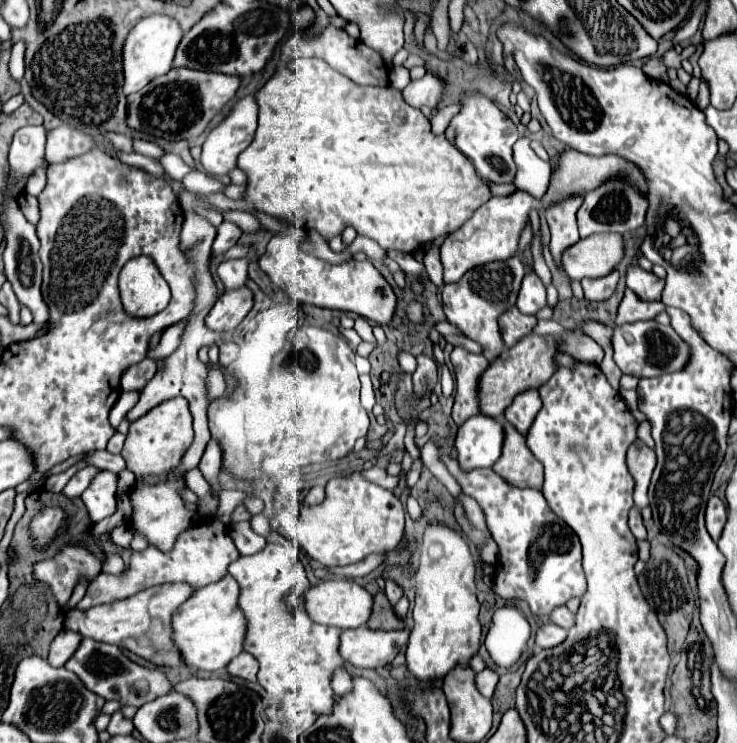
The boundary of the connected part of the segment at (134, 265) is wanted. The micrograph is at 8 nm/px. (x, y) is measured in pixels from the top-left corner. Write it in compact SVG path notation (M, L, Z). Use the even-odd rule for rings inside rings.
M136 256L120 272L120 296L128 314L154 316L170 302L170 286L148 256Z

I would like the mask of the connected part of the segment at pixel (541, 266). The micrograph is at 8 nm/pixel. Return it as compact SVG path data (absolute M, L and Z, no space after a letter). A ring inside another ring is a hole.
M536 234L536 238L534 238L532 252L534 252L534 272L544 282L544 286L550 286L552 284L552 274L550 274L550 268L546 266L546 262L542 260L542 254L540 254L540 234Z

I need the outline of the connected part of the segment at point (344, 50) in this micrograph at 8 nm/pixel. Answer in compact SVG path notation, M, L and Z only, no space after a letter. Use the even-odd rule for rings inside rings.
M328 26L318 38L304 38L300 34L292 36L282 48L280 64L286 64L288 60L302 58L302 56L314 56L314 58L326 60L334 70L348 76L352 82L356 82L360 86L386 86L388 84L388 70L386 70L386 64L380 58L380 54L376 50L364 46L362 42L358 42L356 46L346 46L346 32L338 30L334 26Z

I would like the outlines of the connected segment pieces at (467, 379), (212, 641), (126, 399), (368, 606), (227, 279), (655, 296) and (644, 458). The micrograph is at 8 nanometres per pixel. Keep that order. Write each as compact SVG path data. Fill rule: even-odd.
M454 346L450 360L454 366L454 374L456 374L452 418L458 426L462 426L468 418L482 414L480 404L478 404L478 396L480 396L478 380L480 380L480 374L484 374L484 370L490 366L490 362L484 356L470 354L468 350L460 346Z
M226 574L218 582L196 590L192 598L188 598L184 606L176 610L172 616L174 642L190 668L194 666L206 672L220 672L228 666L228 662L232 662L232 658L244 652L244 630L248 630L248 622L240 610L238 598L238 582Z
M122 392L122 394L120 394L116 406L114 406L112 412L110 412L110 424L112 424L112 428L118 428L118 426L120 426L120 422L124 420L124 416L128 414L128 410L130 410L132 404L136 402L136 398L138 398L136 392L134 392L134 394L132 394L132 392Z
M334 578L334 580L320 580L318 586L312 586L304 596L290 594L288 602L296 608L304 608L310 618L318 624L326 626L336 626L336 628L358 628L368 624L368 618L372 616L372 594L356 584L354 580L344 580L344 578Z
M238 258L238 260L224 260L218 266L218 276L222 278L226 290L244 286L244 282L248 279L249 264L250 260L248 258Z
M638 266L628 268L628 278L626 286L636 292L638 298L644 300L662 300L662 290L664 290L664 280L660 280L654 272L646 272Z
M638 440L628 448L628 470L636 480L634 504L638 508L648 506L648 486L650 486L654 466L656 466L656 454L644 442Z

